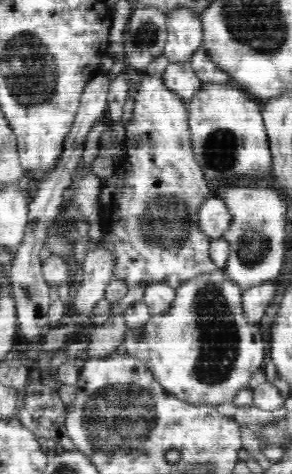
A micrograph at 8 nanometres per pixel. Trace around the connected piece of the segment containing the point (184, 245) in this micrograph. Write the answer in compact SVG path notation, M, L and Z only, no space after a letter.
M145 76L137 91L134 114L126 126L128 138L125 143L128 150L122 158L124 162L116 168L114 176L104 182L98 201L102 246L114 255L114 278L124 280L128 288L137 284L146 288L154 283L166 283L175 289L185 280L210 275L218 270L209 255L212 240L201 231L197 221L201 204L214 196L215 191L206 181L204 171L194 156L189 115L184 101L174 95L161 78Z

